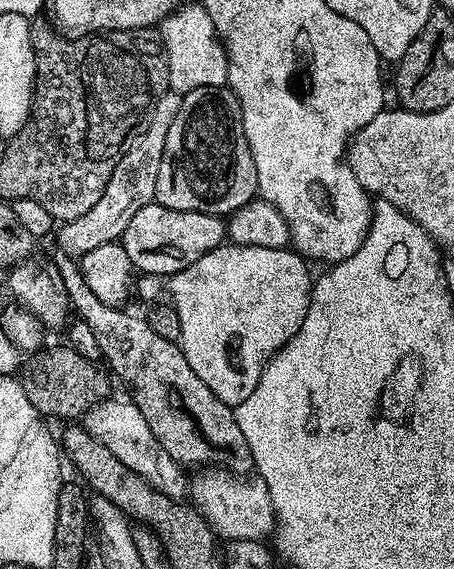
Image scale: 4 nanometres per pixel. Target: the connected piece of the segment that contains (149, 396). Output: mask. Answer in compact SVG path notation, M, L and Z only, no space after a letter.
M80 269L77 272L68 272L68 276L62 276L62 282L66 285L73 313L86 322L86 326L93 331L101 359L110 366L111 375L116 380L120 379L132 391L131 403L136 404L138 410L142 410L142 418L146 418L150 430L154 430L154 438L158 438L164 452L170 454L170 458L174 458L181 466L200 464L196 466L222 468L233 474L251 473L254 468L254 458L250 454L248 439L242 438L242 430L238 430L235 411L229 405L222 403L218 394L214 394L214 390L210 390L210 386L206 386L206 382L202 382L202 378L194 374L179 345L175 341L159 337L150 328L145 317L130 314L124 308L106 306L104 302L99 301L91 293L90 286L84 283Z

